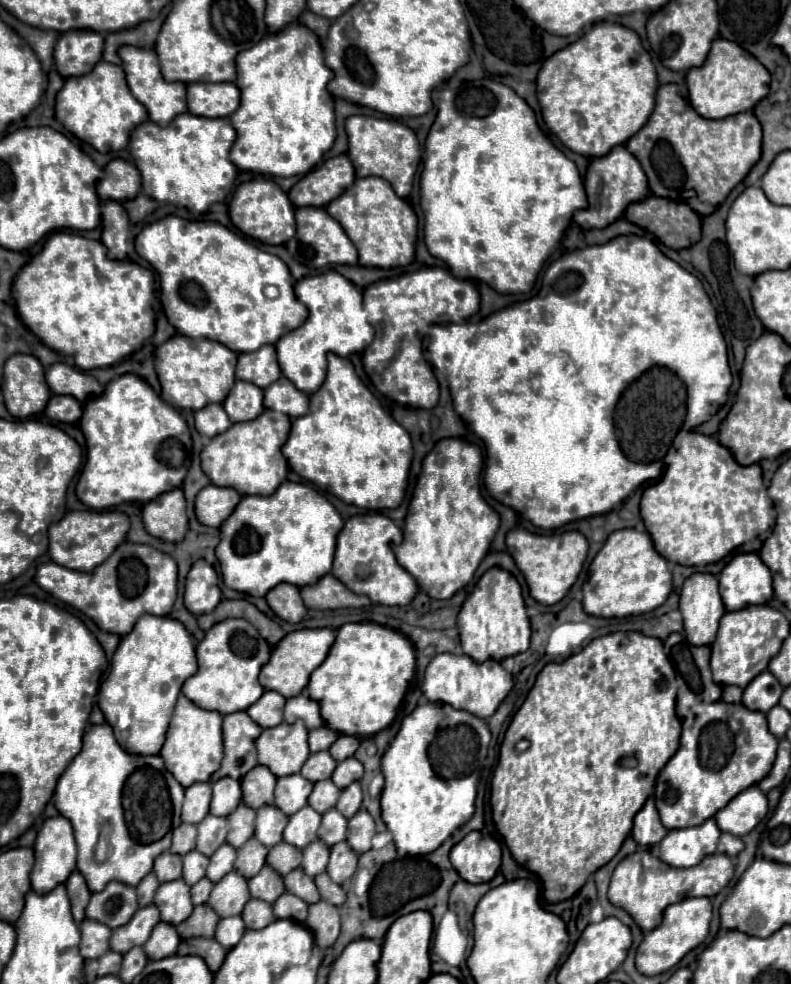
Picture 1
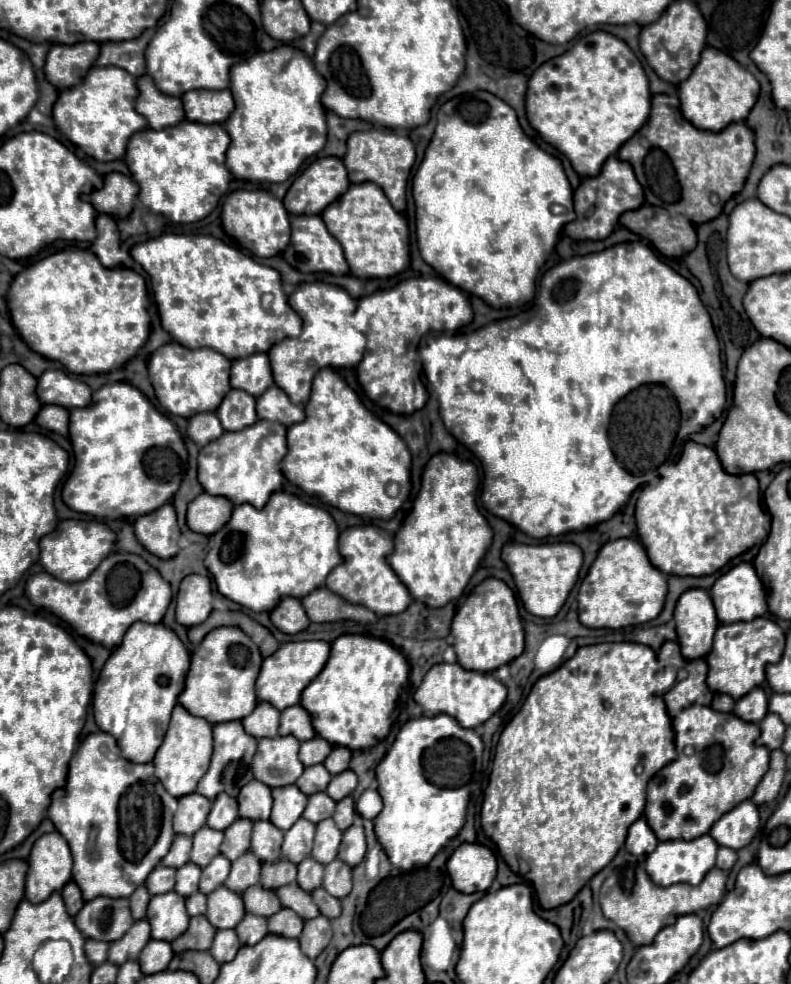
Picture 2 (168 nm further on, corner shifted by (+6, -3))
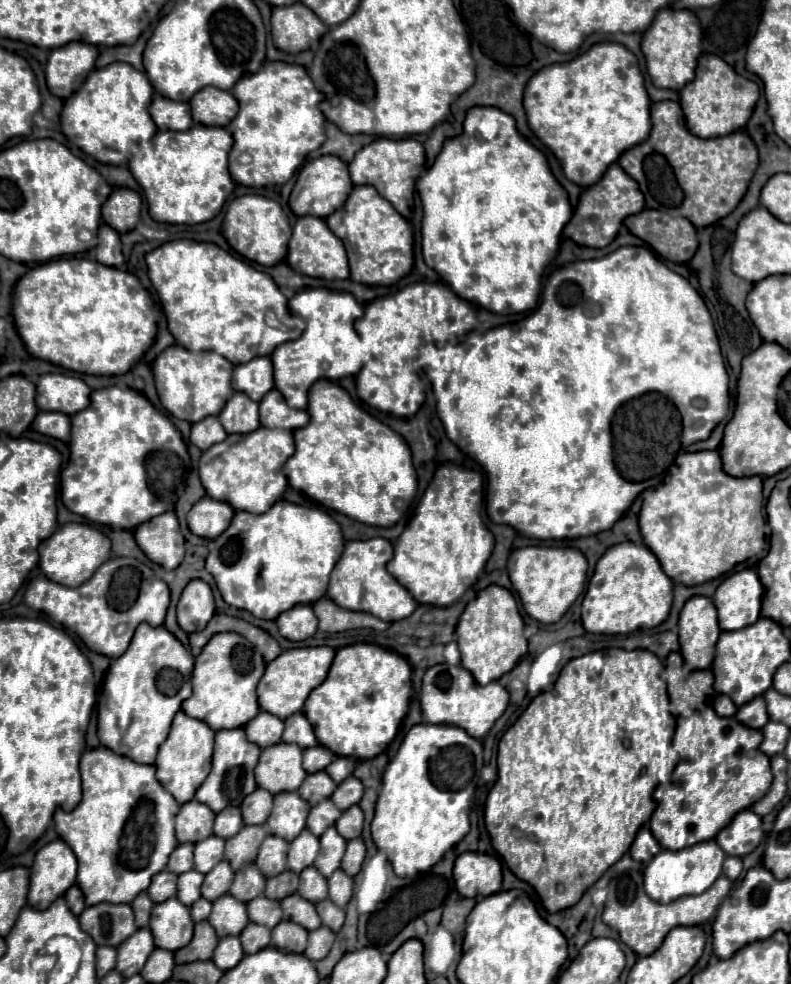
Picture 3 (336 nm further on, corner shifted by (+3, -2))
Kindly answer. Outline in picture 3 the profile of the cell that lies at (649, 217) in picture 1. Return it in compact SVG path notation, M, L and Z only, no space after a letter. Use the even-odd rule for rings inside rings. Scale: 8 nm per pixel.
M644 210L636 216L628 216L624 224L634 236L650 244L662 258L670 262L684 264L694 256L698 248L696 228L690 220L684 218L674 220L668 214Z

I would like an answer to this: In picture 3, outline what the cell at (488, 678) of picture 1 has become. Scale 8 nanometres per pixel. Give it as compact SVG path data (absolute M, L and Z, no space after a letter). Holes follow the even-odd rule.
M436 664L426 670L424 682L422 682L422 698L420 708L430 724L448 724L464 728L472 738L482 740L494 722L504 714L508 706L508 692L498 682L490 682L486 686L476 684L472 674L464 670L462 666L450 666L450 664Z

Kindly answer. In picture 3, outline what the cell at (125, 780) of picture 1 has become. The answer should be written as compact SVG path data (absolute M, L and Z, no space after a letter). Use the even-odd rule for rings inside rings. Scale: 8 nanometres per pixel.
M96 748L82 754L80 774L82 774L82 802L72 810L56 810L54 828L56 834L76 852L78 858L78 888L84 892L88 906L110 902L110 904L130 904L140 892L144 892L154 874L166 870L172 850L178 846L174 836L174 818L180 804L168 794L154 776L154 766L136 764L124 756L116 756L108 748Z

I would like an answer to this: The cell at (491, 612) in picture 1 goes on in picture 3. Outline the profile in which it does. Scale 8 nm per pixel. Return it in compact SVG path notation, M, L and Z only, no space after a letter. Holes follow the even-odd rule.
M488 586L468 602L456 626L456 642L462 654L462 666L474 676L478 684L490 684L502 674L510 672L518 660L528 652L524 638L524 622L518 612L514 596L502 586Z

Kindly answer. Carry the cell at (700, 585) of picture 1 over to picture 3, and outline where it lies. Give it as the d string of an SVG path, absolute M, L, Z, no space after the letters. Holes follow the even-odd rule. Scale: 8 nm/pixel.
M694 596L684 604L678 622L678 636L686 672L710 668L716 640L720 636L716 608L710 598Z

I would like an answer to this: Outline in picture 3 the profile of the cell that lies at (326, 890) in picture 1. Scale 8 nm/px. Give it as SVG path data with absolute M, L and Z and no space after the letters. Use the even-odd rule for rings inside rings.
M322 900L320 904L316 904L318 916L322 918L322 924L328 926L332 932L338 932L344 924L344 910L336 908L336 904L332 904L330 900Z

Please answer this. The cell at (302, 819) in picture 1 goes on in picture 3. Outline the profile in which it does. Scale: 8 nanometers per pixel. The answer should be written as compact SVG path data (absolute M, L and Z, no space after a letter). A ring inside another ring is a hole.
M304 828L304 832L300 832L300 836L296 840L290 842L290 852L288 852L288 870L300 874L304 868L312 866L312 862L316 860L320 852L320 842L316 836L312 836L312 832L308 832Z

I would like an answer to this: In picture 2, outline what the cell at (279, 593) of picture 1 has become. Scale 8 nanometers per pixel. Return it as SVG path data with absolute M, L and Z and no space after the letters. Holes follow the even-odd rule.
M283 597L271 611L271 623L283 633L299 633L309 625L309 617L301 609L301 601L295 597Z

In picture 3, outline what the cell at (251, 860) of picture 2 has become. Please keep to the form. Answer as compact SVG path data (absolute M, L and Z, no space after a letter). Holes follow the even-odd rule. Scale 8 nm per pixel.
M250 864L248 868L242 868L240 872L236 872L234 882L230 886L230 896L234 896L240 902L250 902L258 896L262 896L264 892L264 876L260 876L260 872L256 872L256 864Z

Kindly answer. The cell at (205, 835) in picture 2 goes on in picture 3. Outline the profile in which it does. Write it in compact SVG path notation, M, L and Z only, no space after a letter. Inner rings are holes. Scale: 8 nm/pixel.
M210 836L208 840L200 840L194 844L194 868L202 874L208 874L224 856L224 838Z

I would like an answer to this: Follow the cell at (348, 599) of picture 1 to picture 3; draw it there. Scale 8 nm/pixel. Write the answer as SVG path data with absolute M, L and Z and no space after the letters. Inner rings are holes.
M322 598L316 604L312 604L320 628L322 632L344 632L344 630L352 630L352 628L372 628L372 630L386 630L390 624L384 620L376 620L376 616L368 616L366 612L348 612L336 604L332 604L332 600Z

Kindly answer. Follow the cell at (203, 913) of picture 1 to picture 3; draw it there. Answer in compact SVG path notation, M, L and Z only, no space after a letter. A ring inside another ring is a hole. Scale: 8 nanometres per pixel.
M200 922L194 928L194 938L188 946L180 948L180 952L174 952L176 964L188 964L196 960L210 960L212 952L218 944L218 936L214 928L208 922Z

